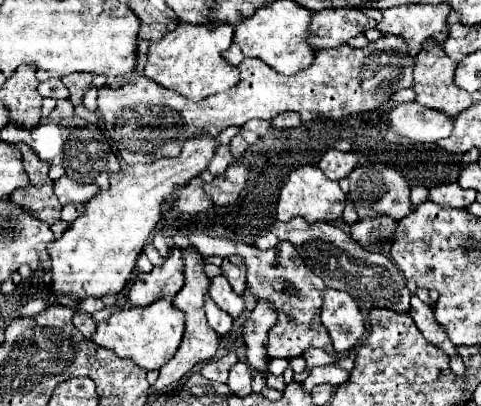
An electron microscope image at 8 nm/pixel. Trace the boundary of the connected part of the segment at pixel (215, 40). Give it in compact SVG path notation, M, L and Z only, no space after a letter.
M178 23L174 31L166 33L160 41L150 43L144 75L192 101L200 101L212 93L226 91L228 87L236 85L240 77L240 71L228 65L220 55L230 47L232 37L234 27L228 23L220 23L214 29L206 29L204 25Z

